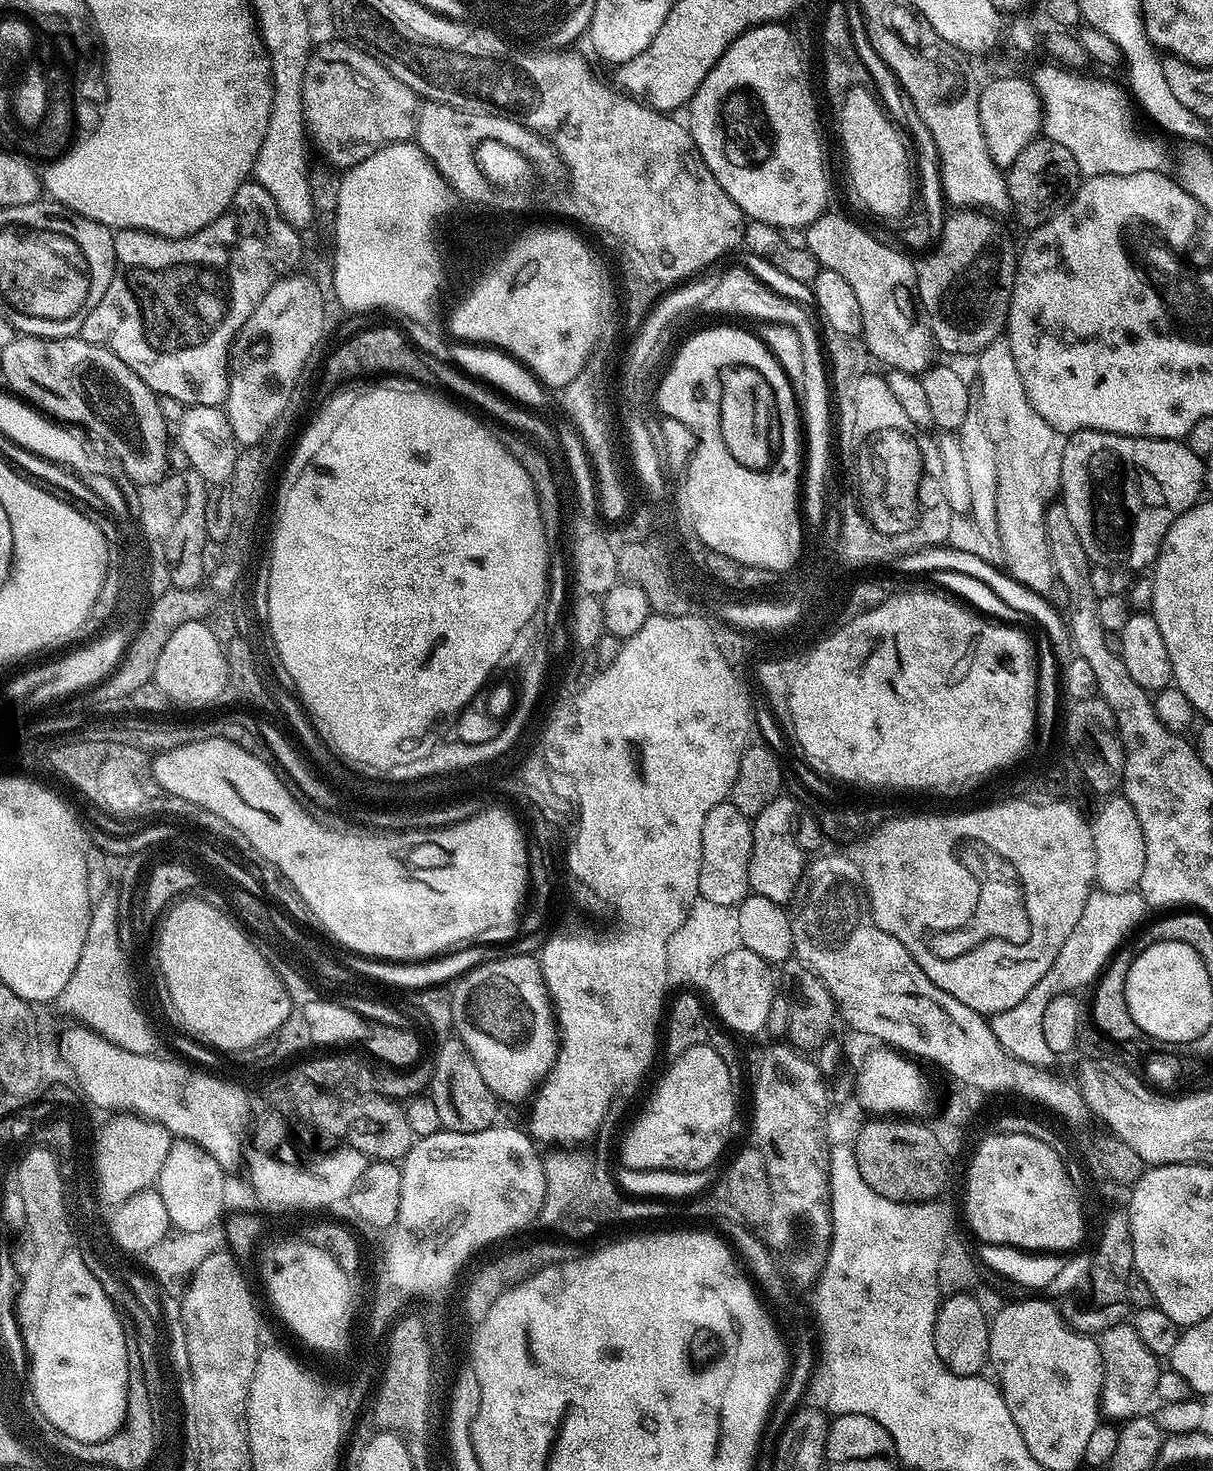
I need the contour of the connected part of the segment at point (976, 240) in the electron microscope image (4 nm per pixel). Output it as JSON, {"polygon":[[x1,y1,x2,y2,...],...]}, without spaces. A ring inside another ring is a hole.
{"polygon":[[956,210,943,221,938,239,931,249,932,256,919,261,916,273,916,294,923,319,932,331,937,349,953,352,956,356,975,357,995,339,1002,336,1008,323,1008,311,1016,281,1018,256,1008,245,1006,237,989,215,978,210]]}

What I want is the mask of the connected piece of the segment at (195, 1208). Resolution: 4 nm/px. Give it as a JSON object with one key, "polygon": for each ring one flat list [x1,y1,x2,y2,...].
{"polygon":[[181,1139,173,1143,166,1163,162,1166,162,1174,154,1185,162,1203,166,1205,166,1214,170,1214,173,1229,187,1234,217,1227,218,1221,225,1215,224,1199,228,1196,228,1184,224,1176,226,1169,216,1161,212,1153,204,1152,202,1146]]}

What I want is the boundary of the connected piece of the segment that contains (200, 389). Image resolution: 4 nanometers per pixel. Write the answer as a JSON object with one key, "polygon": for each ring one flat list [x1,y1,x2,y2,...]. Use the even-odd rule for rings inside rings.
{"polygon":[[255,182,244,183,234,194,232,203,217,220,210,222,205,228,190,236,173,238,155,236,154,233,144,232,140,228,119,229,112,237,116,251,116,273,112,275,110,286,106,286,106,294,102,294,102,302,98,302,98,306,94,306,94,310,90,310,90,314,86,314,86,322,82,322,78,335,81,340,109,348,115,356,122,358,122,362,126,362,126,366,130,366,130,370,134,370,134,374,138,374,138,378,142,378,142,382,146,382,146,386,150,386,150,390,155,392,157,397,169,396,170,399,177,400,180,406,197,404,198,406,219,408,228,399,228,362,232,342,242,330,246,318,250,318,250,314,254,314,258,302,262,302,262,298,272,289,272,285,277,280,295,273,299,269,296,267,301,267,301,239,301,233,292,228,290,222,286,222,286,218,278,210,270,190,266,190]]}

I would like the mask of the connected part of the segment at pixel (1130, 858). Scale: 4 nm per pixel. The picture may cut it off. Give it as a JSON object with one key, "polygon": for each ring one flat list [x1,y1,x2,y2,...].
{"polygon":[[1112,794,1105,800,1108,801,1097,810,1096,817,1090,820,1096,855,1096,884,1110,894,1135,892,1140,887,1142,869,1146,866,1146,838,1142,838,1142,822,1138,822,1134,806,1123,794]]}

